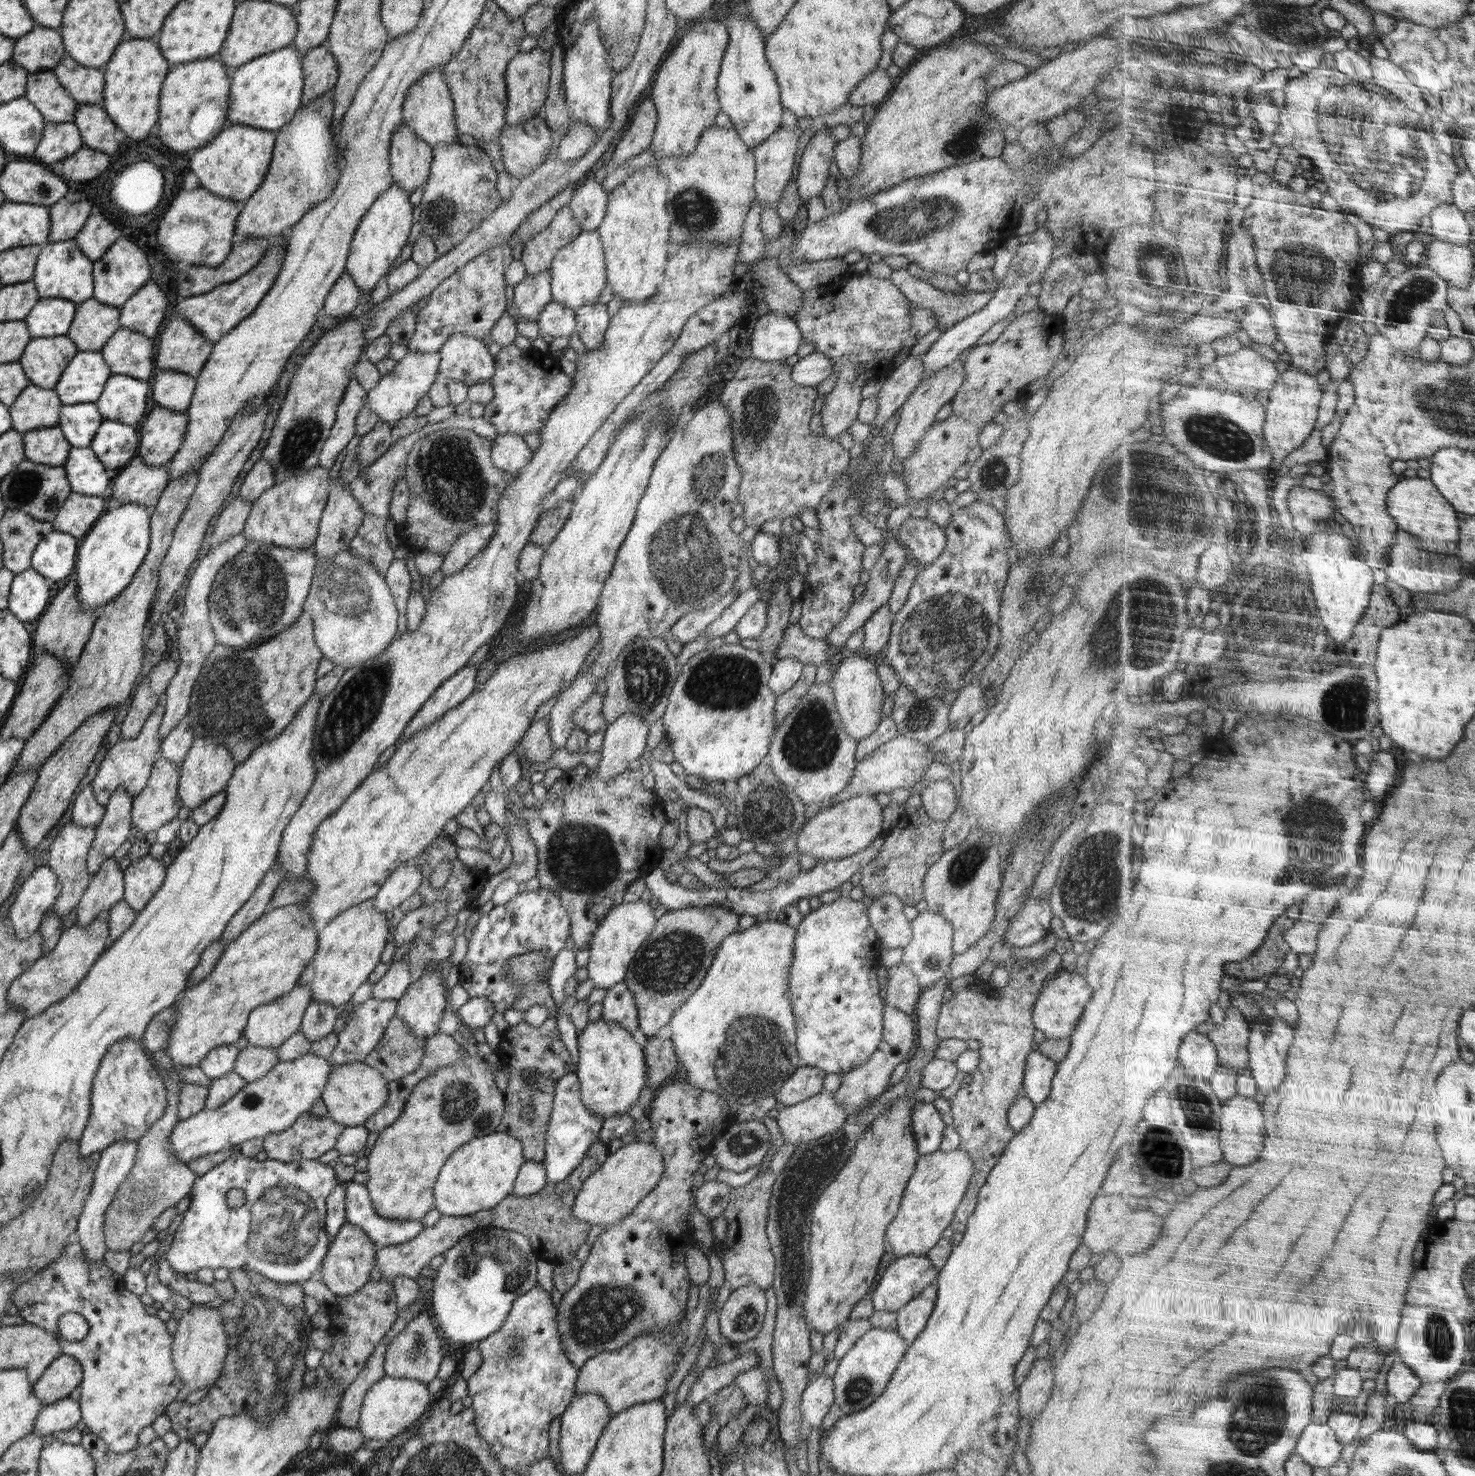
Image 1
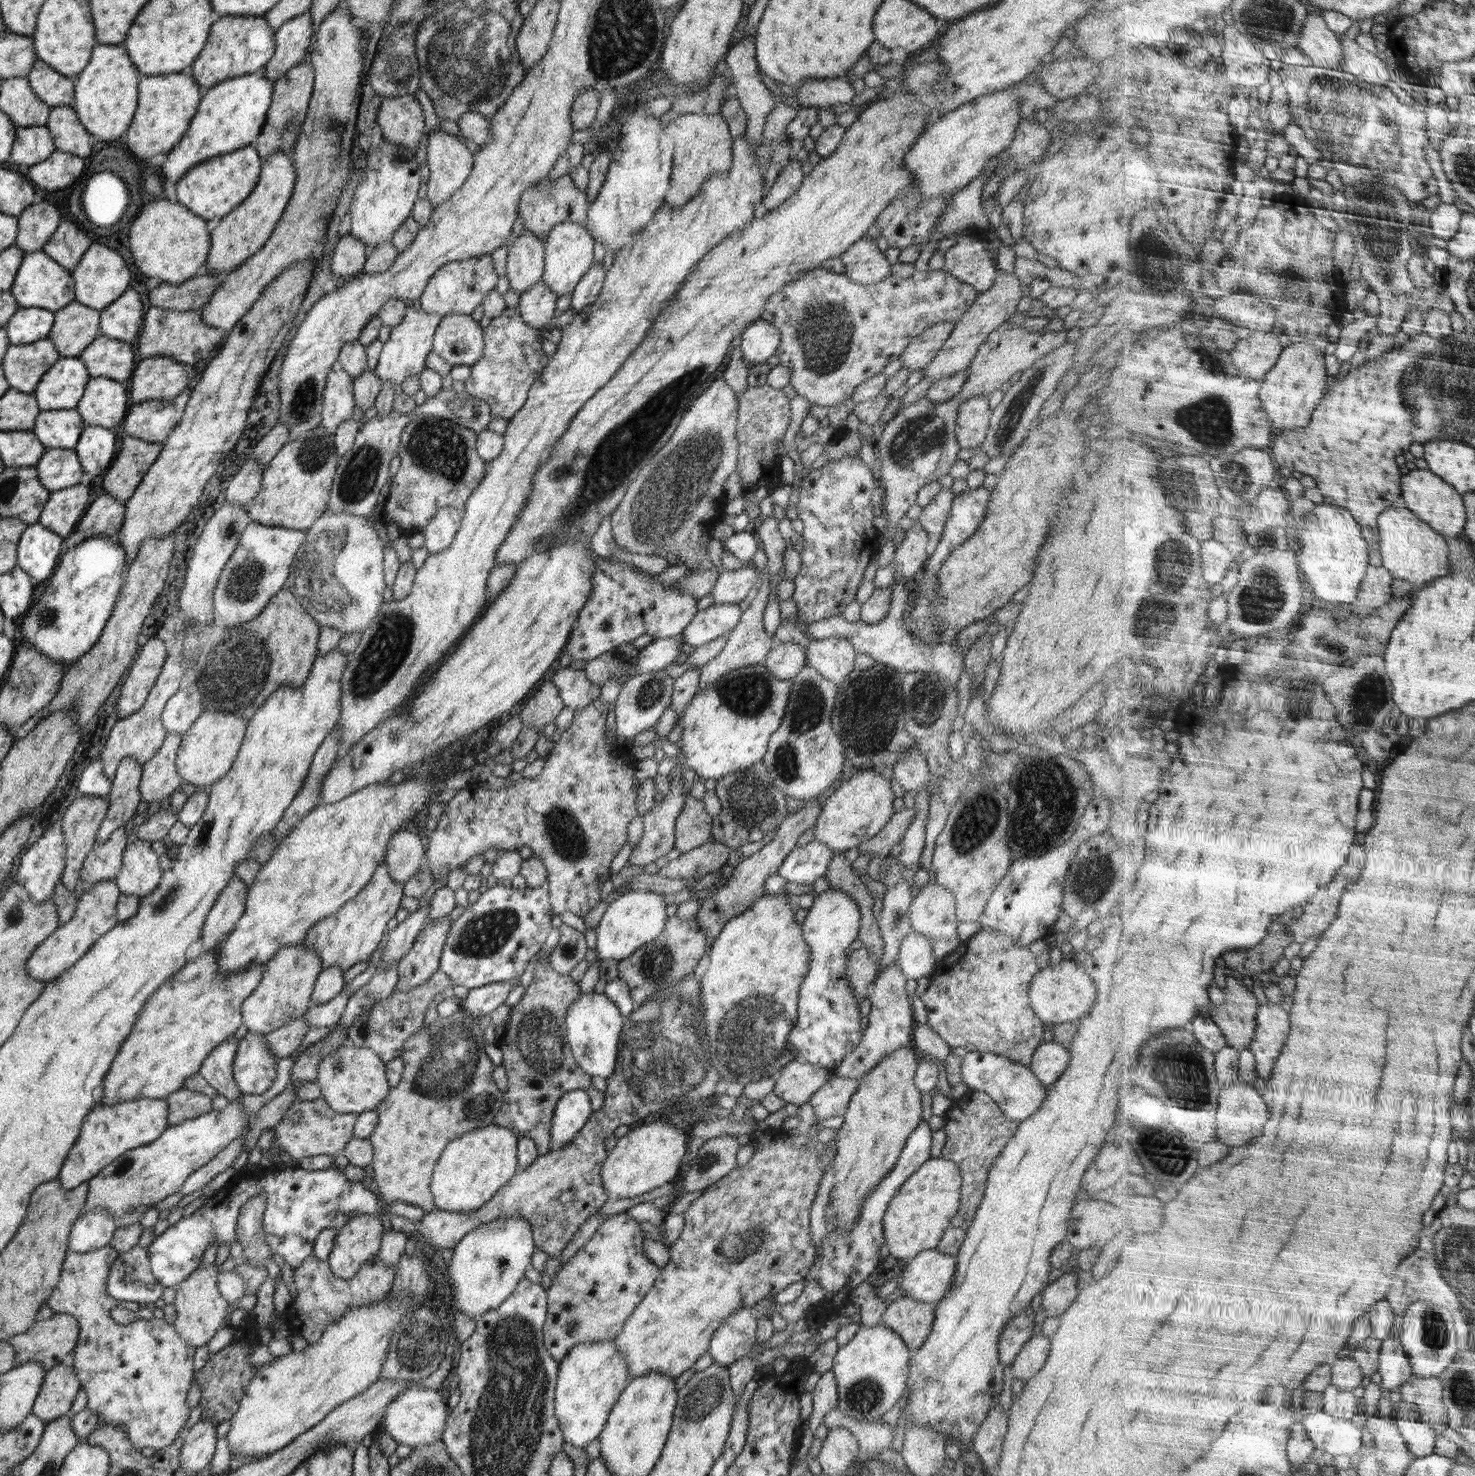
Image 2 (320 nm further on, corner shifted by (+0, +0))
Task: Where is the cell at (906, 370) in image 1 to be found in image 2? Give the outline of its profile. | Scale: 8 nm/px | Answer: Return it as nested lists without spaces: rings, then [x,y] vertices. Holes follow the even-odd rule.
[[[942,321],[925,328],[918,336],[913,336],[899,356],[904,367],[910,372],[924,370],[926,365],[947,341],[956,322]]]

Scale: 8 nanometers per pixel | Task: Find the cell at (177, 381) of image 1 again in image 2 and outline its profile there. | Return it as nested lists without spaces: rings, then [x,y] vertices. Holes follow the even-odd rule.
[[[186,388],[168,400],[145,400],[131,405],[123,420],[124,435],[163,444],[182,419],[190,395],[190,389]]]

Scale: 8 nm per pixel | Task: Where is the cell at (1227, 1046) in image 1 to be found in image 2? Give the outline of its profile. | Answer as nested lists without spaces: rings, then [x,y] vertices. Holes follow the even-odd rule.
[[[1239,975],[1230,976],[1227,978],[1227,987],[1225,988],[1226,1002],[1223,1005],[1217,1006],[1213,1010],[1214,1019],[1220,1028],[1225,1032],[1229,1040],[1229,1046],[1239,1048],[1241,1052],[1251,1048],[1251,1044],[1257,1035],[1259,1027],[1259,1012],[1261,1011],[1260,1002],[1256,998],[1256,994],[1246,984],[1242,983]]]

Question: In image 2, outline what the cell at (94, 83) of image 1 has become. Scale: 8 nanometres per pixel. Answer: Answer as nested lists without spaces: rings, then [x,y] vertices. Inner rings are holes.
[[[36,59],[27,74],[34,94],[50,107],[70,107],[74,100],[74,78],[54,70],[48,63]]]

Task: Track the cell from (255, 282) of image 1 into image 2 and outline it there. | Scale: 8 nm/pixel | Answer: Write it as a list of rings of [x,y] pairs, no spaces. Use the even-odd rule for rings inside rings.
[[[152,306],[146,312],[138,333],[138,354],[141,360],[169,356],[180,364],[196,365],[208,358],[220,343],[224,344],[226,336],[225,330],[203,323],[201,308],[180,311]]]

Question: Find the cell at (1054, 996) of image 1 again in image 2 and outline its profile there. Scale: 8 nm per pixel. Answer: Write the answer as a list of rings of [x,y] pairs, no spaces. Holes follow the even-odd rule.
[[[1071,957],[1062,959],[1059,963],[1050,963],[1037,972],[1030,981],[1029,1001],[1034,1014],[1048,1024],[1078,1022],[1097,999],[1096,987],[1086,971],[1078,967]]]

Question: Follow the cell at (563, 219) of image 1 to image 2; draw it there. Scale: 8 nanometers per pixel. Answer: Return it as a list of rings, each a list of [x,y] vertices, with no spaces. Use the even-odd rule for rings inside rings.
[[[566,175],[554,180],[554,182],[546,180],[538,186],[525,188],[525,191],[522,191],[518,211],[523,227],[534,236],[537,236],[542,242],[545,242],[550,229],[555,224],[566,221],[582,224],[588,216],[590,205],[585,191],[574,185],[570,176]]]

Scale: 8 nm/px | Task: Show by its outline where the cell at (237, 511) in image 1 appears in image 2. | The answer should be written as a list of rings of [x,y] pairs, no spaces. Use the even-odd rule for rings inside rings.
[[[252,456],[246,459],[227,486],[227,501],[239,504],[244,510],[248,510],[262,488],[263,469]]]

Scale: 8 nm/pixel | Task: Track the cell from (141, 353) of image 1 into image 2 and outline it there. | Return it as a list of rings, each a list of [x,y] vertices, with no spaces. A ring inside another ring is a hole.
[[[99,334],[79,354],[90,376],[105,376],[120,383],[128,383],[134,367],[134,350],[130,342],[114,340]]]

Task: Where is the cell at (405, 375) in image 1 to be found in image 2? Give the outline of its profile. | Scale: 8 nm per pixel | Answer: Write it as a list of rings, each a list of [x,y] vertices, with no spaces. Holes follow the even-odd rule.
[[[407,304],[402,320],[391,328],[388,340],[383,342],[377,367],[373,370],[378,378],[381,378],[384,383],[393,384],[393,387],[398,390],[401,382],[409,376],[419,376],[426,368],[425,360],[428,353],[432,351],[433,336],[440,321],[439,314],[424,312],[422,309],[416,309],[412,304]]]

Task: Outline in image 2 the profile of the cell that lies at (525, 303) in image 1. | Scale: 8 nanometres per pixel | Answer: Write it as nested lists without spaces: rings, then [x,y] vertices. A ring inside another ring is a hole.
[[[526,229],[507,246],[506,278],[521,295],[544,276],[545,243]]]

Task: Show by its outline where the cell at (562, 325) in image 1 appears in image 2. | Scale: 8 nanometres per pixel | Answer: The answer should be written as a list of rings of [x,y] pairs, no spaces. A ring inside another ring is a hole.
[[[540,281],[520,295],[517,309],[526,324],[540,330],[546,323],[556,318],[554,312],[558,298],[559,295]]]

